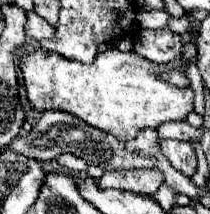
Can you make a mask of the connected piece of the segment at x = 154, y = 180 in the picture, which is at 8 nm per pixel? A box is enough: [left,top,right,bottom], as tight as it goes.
[97,170,163,196]

